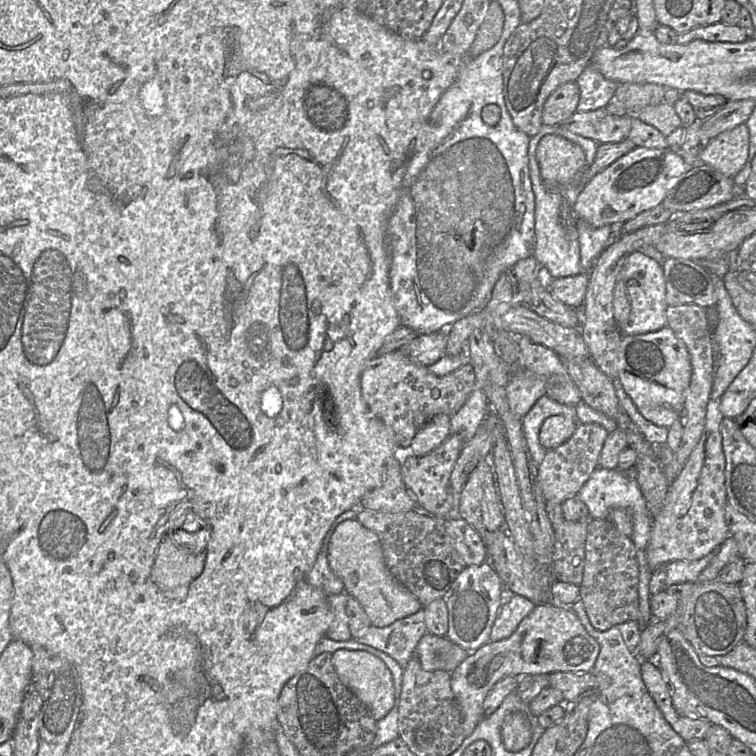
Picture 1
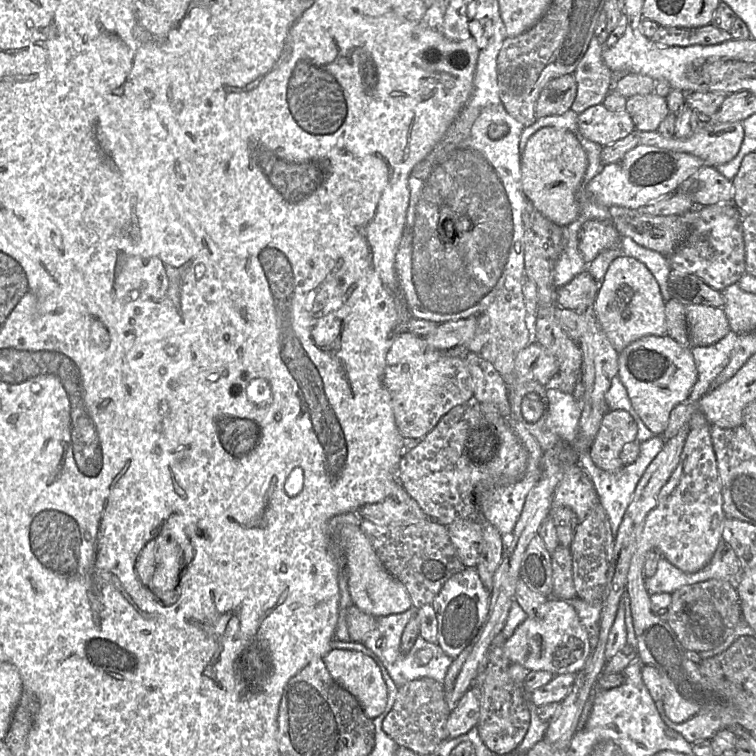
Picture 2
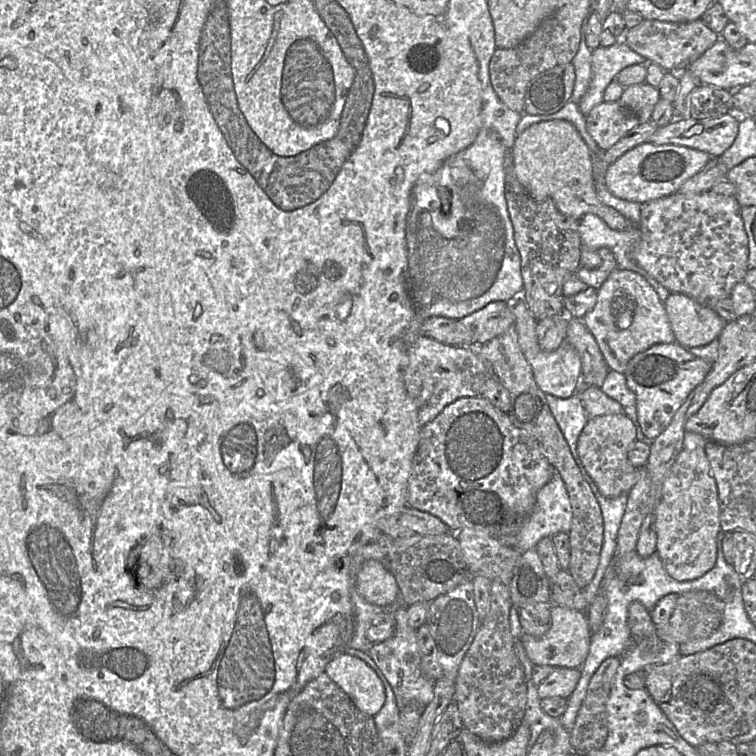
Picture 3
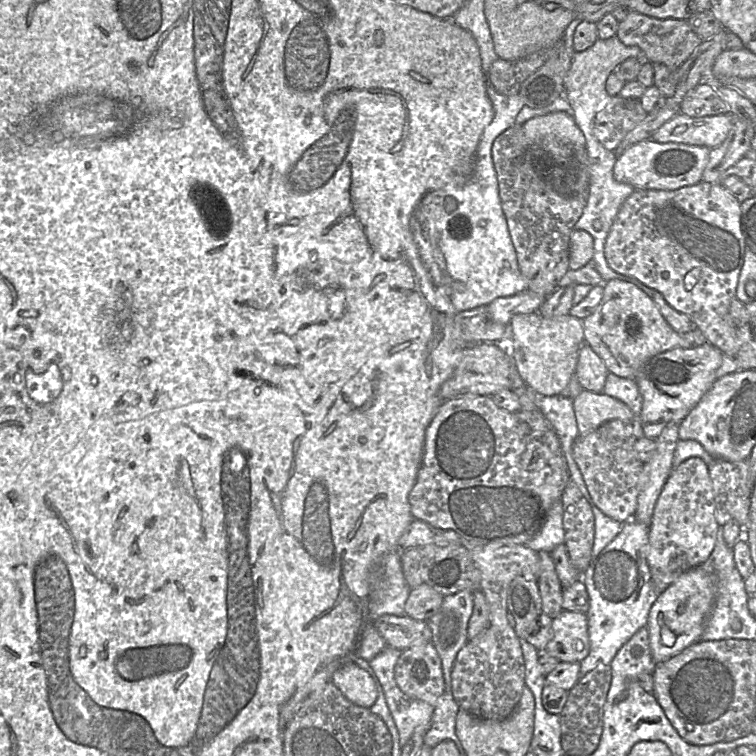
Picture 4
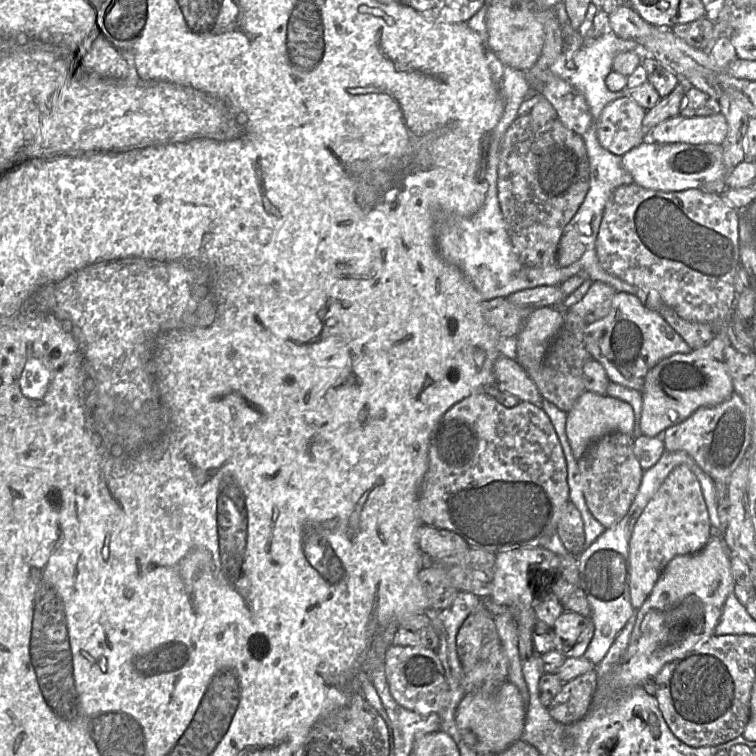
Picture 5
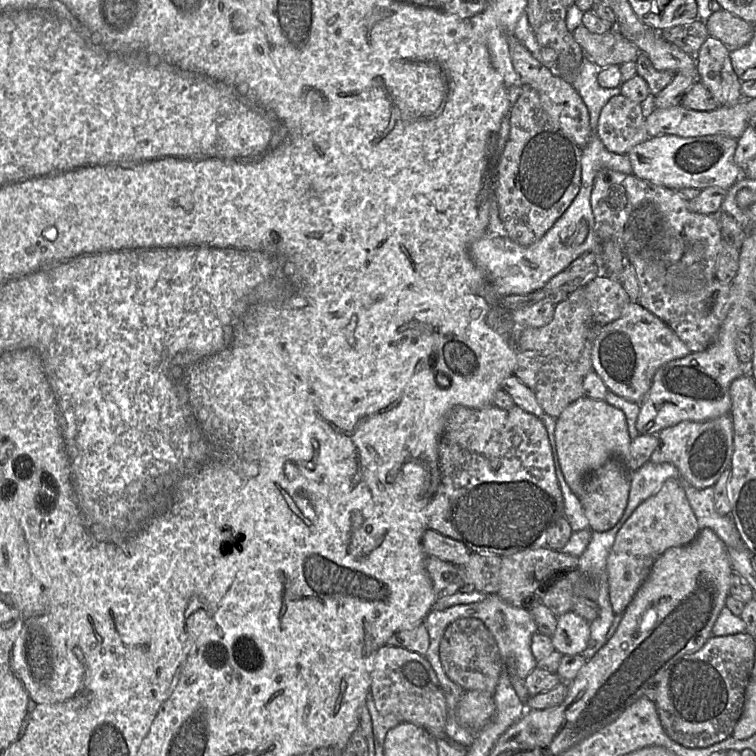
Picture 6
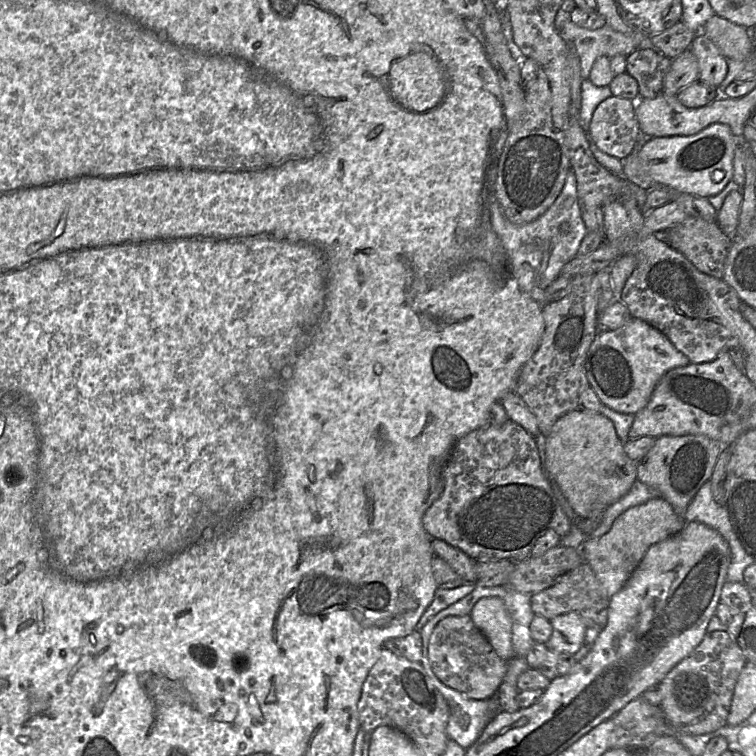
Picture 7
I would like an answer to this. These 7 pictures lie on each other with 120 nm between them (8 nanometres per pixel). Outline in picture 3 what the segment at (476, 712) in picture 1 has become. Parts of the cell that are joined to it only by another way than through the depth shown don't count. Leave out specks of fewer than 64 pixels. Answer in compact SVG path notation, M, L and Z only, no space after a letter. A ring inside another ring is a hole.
M552 604L548 631L541 637L522 634L520 640L534 665L580 669L589 653L590 636L586 612Z

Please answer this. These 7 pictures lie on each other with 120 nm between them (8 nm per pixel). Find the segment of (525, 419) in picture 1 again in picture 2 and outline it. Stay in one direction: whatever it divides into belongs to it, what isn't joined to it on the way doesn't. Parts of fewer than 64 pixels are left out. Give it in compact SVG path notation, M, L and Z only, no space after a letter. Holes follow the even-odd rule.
M547 388L546 394L549 402L546 428L557 434L565 444L573 444L579 433L581 402L557 388Z

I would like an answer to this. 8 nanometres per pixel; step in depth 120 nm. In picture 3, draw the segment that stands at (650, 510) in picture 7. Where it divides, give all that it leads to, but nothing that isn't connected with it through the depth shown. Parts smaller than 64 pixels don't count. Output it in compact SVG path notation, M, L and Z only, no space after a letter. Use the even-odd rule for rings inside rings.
M704 447L683 449L667 475L655 510L656 552L674 579L696 579L716 562L717 537L721 531L718 487Z

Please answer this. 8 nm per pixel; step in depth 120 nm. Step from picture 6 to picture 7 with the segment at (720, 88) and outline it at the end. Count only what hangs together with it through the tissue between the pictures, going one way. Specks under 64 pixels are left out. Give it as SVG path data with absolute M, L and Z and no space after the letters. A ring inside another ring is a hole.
M703 32L696 34L690 49L698 61L699 81L718 88L728 73L727 58Z

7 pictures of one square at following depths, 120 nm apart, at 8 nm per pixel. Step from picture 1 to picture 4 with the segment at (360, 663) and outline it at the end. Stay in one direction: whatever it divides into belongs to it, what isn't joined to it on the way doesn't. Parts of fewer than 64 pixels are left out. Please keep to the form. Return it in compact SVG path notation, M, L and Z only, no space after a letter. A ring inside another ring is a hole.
M346 663L339 667L331 681L349 701L358 706L370 708L377 700L374 680L356 663Z

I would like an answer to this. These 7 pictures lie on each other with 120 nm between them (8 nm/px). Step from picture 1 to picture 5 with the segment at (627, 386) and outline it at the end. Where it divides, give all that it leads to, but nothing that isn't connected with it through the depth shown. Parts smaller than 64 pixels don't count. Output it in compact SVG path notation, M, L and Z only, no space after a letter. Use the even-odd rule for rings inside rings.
M715 336L707 345L688 353L676 353L658 362L648 373L643 387L643 410L640 420L644 435L661 437L670 427L678 425L701 407L717 406L734 394L734 385L724 355L725 343Z

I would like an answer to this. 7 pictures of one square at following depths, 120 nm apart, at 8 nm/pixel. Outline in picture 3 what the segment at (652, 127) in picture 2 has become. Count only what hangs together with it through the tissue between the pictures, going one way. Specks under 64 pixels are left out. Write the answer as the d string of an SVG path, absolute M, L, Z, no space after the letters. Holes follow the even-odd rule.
M645 82L625 87L620 102L632 110L641 122L648 122L660 98L658 88Z

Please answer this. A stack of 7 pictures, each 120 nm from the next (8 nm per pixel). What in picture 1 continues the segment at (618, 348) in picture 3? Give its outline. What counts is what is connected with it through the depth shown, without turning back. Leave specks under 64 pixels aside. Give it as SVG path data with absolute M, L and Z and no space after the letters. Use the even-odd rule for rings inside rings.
M633 252L625 260L614 287L614 318L619 330L624 336L658 331L667 326L667 307L663 266L642 252Z

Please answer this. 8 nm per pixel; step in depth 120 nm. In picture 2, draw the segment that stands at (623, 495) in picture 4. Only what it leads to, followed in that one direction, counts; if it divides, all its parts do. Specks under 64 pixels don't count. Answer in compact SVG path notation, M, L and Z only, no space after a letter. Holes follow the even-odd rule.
M608 411L589 449L594 464L609 472L620 470L624 466L621 452L628 443L637 440L637 433L637 424L627 411Z

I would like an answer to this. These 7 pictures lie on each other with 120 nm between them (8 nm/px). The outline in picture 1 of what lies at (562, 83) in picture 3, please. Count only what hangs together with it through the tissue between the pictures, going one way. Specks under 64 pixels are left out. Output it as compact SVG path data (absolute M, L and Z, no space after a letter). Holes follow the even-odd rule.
M575 82L558 87L545 101L542 110L542 125L554 126L571 117L579 102L579 88Z

